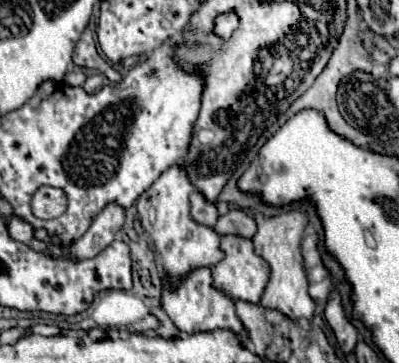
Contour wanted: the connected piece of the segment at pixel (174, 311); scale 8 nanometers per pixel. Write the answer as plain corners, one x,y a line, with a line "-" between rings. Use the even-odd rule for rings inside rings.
195,269
189,277
177,287
169,289
167,281
163,279
163,309
169,319
175,323
177,329
195,333
195,331
213,331
213,329
229,329
239,337
239,343
247,347
247,331
235,313
235,303
221,291
211,285
211,269

